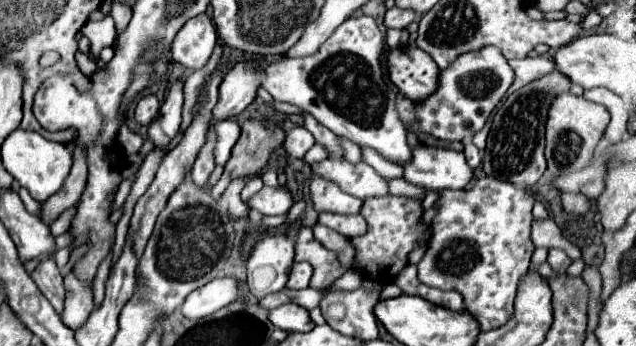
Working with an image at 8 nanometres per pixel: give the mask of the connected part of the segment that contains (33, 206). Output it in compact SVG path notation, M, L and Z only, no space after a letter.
M19 189L18 194L20 199L24 201L24 205L26 205L26 209L28 209L30 213L34 213L36 217L42 217L42 205L40 205L38 201L34 201L34 199L30 197L30 193L26 193L26 189Z

